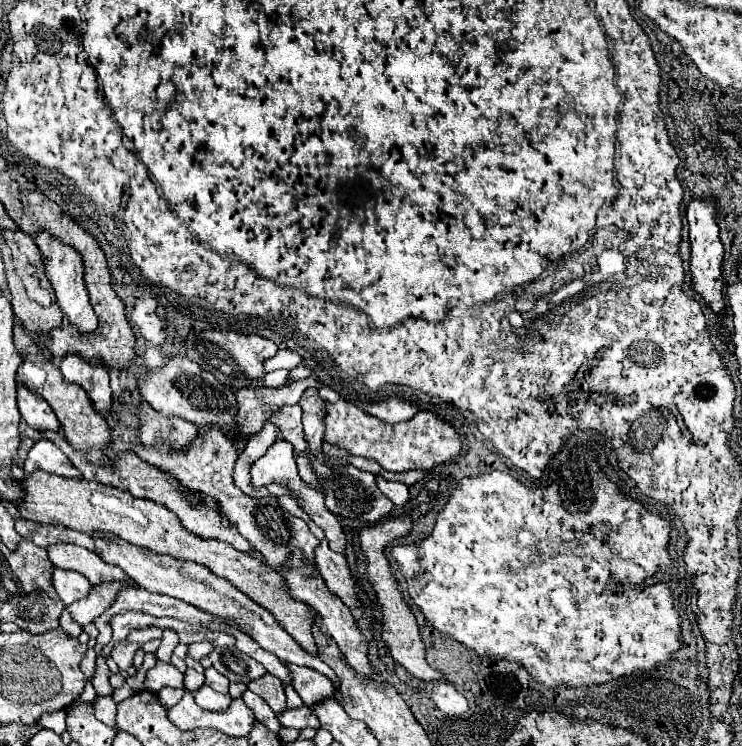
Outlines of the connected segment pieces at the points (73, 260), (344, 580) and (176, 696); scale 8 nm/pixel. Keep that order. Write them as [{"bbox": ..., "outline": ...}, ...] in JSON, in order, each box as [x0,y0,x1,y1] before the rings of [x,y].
[{"bbox":[36,230,98,334],"outline":[[[46,230],[38,232],[36,244],[38,244],[38,248],[42,250],[42,254],[46,258],[44,260],[46,276],[48,276],[48,280],[54,286],[58,306],[62,308],[66,318],[74,326],[78,326],[78,330],[82,334],[94,332],[98,328],[98,320],[96,320],[96,314],[94,314],[94,310],[90,306],[90,300],[88,300],[88,292],[86,292],[86,284],[84,284],[84,264],[82,264],[80,252],[76,248],[70,248],[70,244],[62,244],[62,240],[54,240]]]},{"bbox":[316,540,358,610],"outline":[[[322,540],[316,548],[316,566],[320,570],[320,576],[324,578],[326,586],[346,602],[350,610],[358,608],[358,584],[354,576],[350,574],[350,566],[344,558],[344,554],[338,554],[330,550],[328,540]]]},{"bbox":[158,688,184,708],"outline":[[[164,688],[164,690],[158,692],[158,700],[160,700],[160,704],[162,704],[164,708],[176,706],[176,704],[182,700],[182,696],[184,696],[182,690],[172,690],[172,688]]]}]

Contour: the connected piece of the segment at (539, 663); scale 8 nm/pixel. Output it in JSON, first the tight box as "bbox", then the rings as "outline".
{"bbox":[392,470,682,686],"outline":[[[494,470],[490,474],[474,476],[474,478],[464,478],[460,486],[454,490],[452,498],[448,500],[446,508],[438,514],[434,534],[430,534],[426,540],[420,540],[418,544],[412,546],[396,546],[392,556],[396,558],[402,574],[408,580],[408,592],[412,600],[420,606],[424,612],[426,620],[438,628],[440,632],[452,636],[454,640],[466,644],[480,656],[490,656],[494,660],[516,660],[528,672],[532,678],[544,686],[588,686],[588,684],[602,684],[610,682],[612,678],[632,674],[634,670],[644,670],[644,668],[654,668],[658,664],[666,664],[676,650],[680,650],[682,640],[680,640],[680,616],[672,606],[672,592],[670,584],[654,584],[654,586],[642,586],[652,580],[656,570],[660,566],[670,568],[670,558],[668,558],[668,540],[670,540],[670,522],[660,518],[654,512],[648,512],[642,504],[628,500],[614,482],[610,482],[604,474],[594,476],[594,504],[588,512],[578,514],[578,512],[568,512],[562,506],[560,494],[550,490],[550,488],[530,488],[512,478],[508,472]]]}

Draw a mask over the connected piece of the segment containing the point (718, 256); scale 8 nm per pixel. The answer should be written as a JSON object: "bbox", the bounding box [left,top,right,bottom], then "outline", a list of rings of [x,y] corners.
{"bbox":[686,200,724,318],"outline":[[[694,200],[686,206],[686,220],[690,228],[690,286],[694,292],[698,292],[708,308],[722,318],[724,314],[724,300],[722,300],[722,256],[724,248],[718,238],[718,226],[714,220],[716,204],[714,200]]]}

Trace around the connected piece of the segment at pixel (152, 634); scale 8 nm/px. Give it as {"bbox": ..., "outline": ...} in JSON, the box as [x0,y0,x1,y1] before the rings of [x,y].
{"bbox":[127,626,162,644],"outline":[[[148,626],[139,630],[131,630],[127,636],[127,640],[144,644],[144,642],[154,640],[154,638],[160,638],[160,636],[162,636],[162,630],[158,626]]]}

